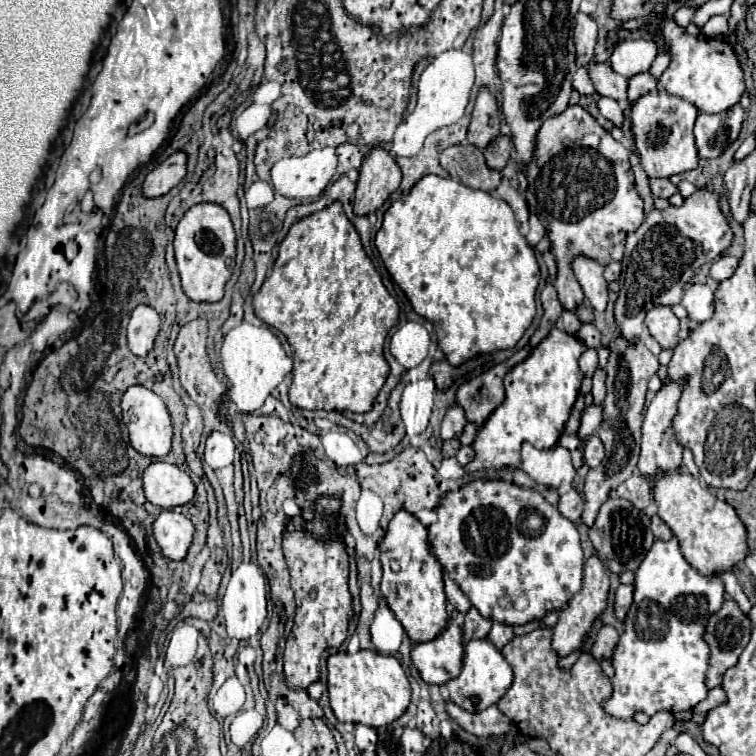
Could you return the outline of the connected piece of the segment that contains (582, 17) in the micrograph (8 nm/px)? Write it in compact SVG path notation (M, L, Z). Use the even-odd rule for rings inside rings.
M578 12L574 18L574 46L576 46L576 64L588 66L594 58L594 46L598 38L598 24L592 16Z

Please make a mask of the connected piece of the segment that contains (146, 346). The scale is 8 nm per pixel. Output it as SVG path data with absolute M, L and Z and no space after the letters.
M136 306L128 324L128 348L134 356L146 356L160 332L160 316L150 306Z

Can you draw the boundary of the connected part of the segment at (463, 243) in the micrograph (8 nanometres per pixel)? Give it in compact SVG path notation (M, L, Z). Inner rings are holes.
M428 174L388 208L374 244L384 266L408 296L416 314L434 324L438 346L452 366L476 354L514 348L534 320L534 294L540 282L534 248L520 234L512 208L484 190L468 188L458 178Z

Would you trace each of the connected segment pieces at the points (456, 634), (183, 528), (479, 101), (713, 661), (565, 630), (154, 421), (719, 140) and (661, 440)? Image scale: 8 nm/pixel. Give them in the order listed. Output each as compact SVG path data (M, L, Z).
M452 608L448 626L430 642L420 642L412 650L412 662L428 684L444 684L460 674L464 642L462 628L456 624L458 610Z
M162 510L154 520L154 538L162 554L170 560L184 560L194 536L194 524L188 516L174 510Z
M480 88L472 112L472 122L468 128L468 140L480 150L484 150L488 142L498 134L500 134L500 114L496 96L488 88Z
M726 600L722 608L710 618L706 628L706 642L710 646L710 670L706 686L716 688L728 668L736 666L744 646L750 640L752 622L742 614L734 600Z
M592 554L586 564L584 564L584 582L582 582L582 590L578 594L574 594L574 598L568 602L566 608L560 610L560 618L558 624L552 628L554 636L552 636L552 648L560 654L566 656L572 650L576 650L582 642L582 636L592 628L592 622L596 620L596 616L602 614L604 606L606 606L606 598L608 598L608 572L604 568L604 564L600 562L600 558L596 554Z
M130 386L122 396L122 420L130 432L130 444L144 456L164 458L172 450L172 422L164 400L146 386Z
M740 104L722 114L698 114L694 136L700 158L718 158L740 134L744 110Z
M666 382L654 396L652 404L646 408L642 424L642 454L638 460L640 472L648 478L658 472L672 472L682 464L682 448L674 440L674 430L670 426L672 416L676 414L676 402L682 392L682 382Z

